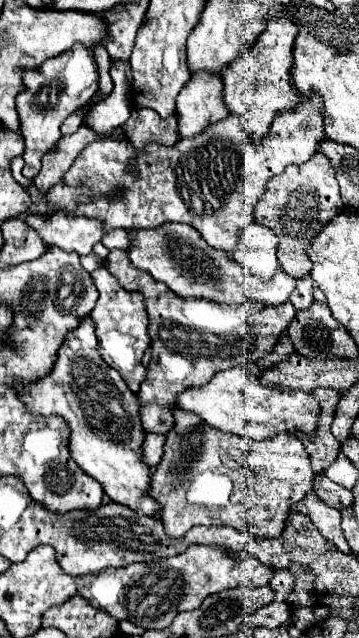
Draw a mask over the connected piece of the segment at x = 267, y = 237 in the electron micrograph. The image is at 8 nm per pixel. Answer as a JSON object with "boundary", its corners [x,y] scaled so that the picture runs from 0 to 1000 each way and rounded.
{"boundary":[[[699,350],[671,365],[655,406],[710,434],[755,440],[777,425],[772,387],[777,371],[766,368],[766,362],[749,362],[749,356],[733,356],[721,350]]]}

